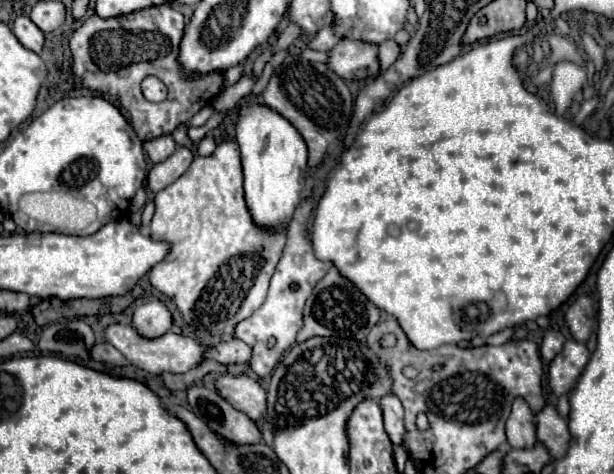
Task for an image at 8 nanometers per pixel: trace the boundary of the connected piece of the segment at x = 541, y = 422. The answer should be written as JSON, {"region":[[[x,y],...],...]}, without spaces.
{"region":[[[544,405],[534,415],[534,423],[536,423],[536,437],[548,447],[550,455],[564,457],[564,453],[568,451],[570,433],[568,433],[566,421],[558,415],[556,407]]]}

